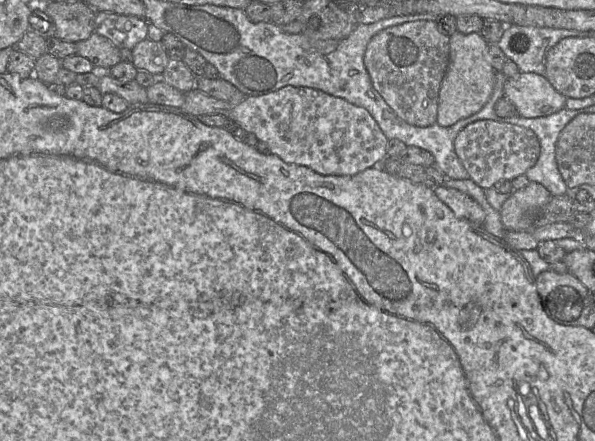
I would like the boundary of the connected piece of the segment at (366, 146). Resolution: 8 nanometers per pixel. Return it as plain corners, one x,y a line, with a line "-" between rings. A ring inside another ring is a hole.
288,85
267,94
246,96
236,105
194,88
185,93
181,109
194,117
222,114
266,143
270,154
322,175
352,176
380,166
387,157
388,138
365,108
310,87

